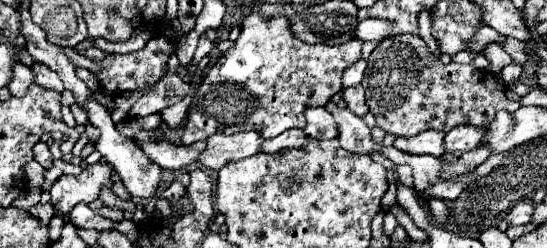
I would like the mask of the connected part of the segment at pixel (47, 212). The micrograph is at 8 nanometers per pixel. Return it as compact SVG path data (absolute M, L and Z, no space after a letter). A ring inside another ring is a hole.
M36 204L30 208L30 214L34 214L36 218L42 218L44 220L42 224L48 224L56 212L54 212L52 204Z

